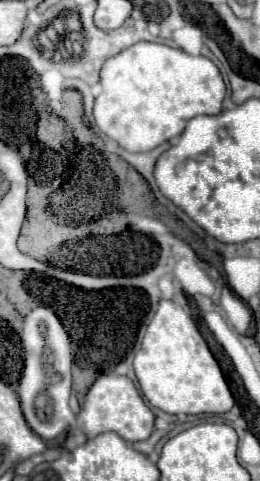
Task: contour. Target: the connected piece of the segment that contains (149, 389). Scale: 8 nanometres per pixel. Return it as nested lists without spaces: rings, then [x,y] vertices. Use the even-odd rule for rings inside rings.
[[[163,299],[151,325],[147,327],[141,351],[135,357],[135,375],[139,379],[145,399],[171,415],[201,415],[201,413],[227,413],[233,409],[235,399],[231,389],[213,357],[207,341],[201,337],[193,317],[175,301]]]

